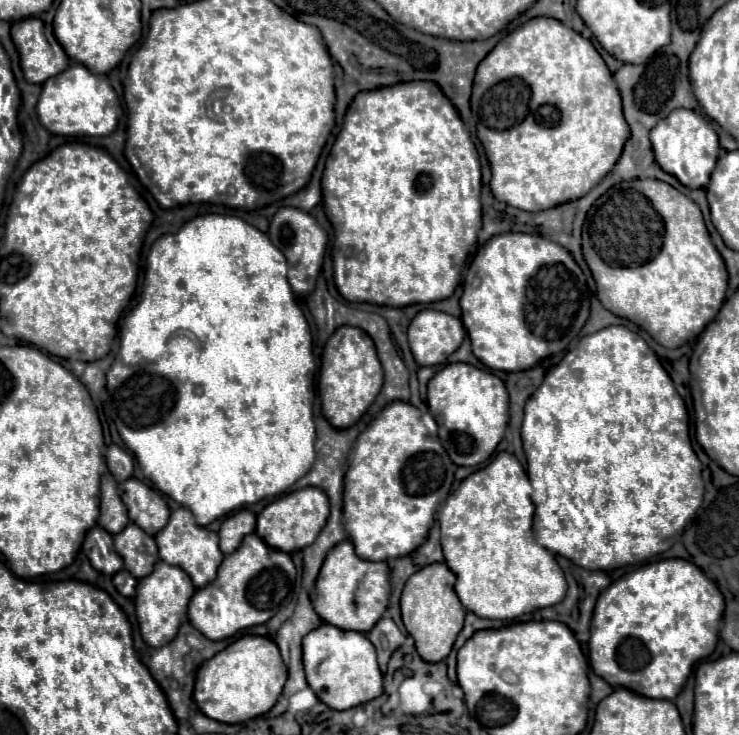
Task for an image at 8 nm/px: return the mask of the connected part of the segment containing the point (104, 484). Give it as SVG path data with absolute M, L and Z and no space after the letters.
M110 473L101 478L100 483L100 519L98 525L108 533L116 535L122 527L128 525L128 511L122 499L118 497L118 483Z

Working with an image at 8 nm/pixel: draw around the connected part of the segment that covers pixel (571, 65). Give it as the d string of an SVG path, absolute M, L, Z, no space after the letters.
M536 17L530 23L526 23L524 27L518 27L516 31L506 35L482 59L482 63L478 65L474 76L472 115L474 115L474 121L476 121L476 129L478 129L478 139L482 141L482 147L486 151L486 157L488 157L490 167L492 167L490 189L492 189L494 197L512 205L512 207L524 209L524 211L544 211L544 209L550 209L550 207L556 207L560 203L568 203L568 201L574 201L574 199L580 199L582 195L586 195L614 167L614 163L622 155L626 135L630 135L630 131L626 131L626 121L624 121L624 115L622 115L622 99L620 99L618 87L616 87L616 83L612 79L612 73L608 71L604 59L600 57L600 53L580 33L562 25L558 19L550 19L550 17Z

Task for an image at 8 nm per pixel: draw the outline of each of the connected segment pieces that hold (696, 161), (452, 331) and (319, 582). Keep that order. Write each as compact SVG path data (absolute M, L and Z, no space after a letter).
M674 109L668 117L664 117L652 131L650 143L656 157L656 163L670 175L674 175L684 187L700 189L708 185L710 171L718 159L718 135L708 125L708 121L692 109Z
M434 309L420 311L408 327L410 349L420 367L444 363L460 347L462 339L462 321Z
M350 541L338 543L324 559L316 579L314 611L318 617L342 631L370 631L388 607L390 597L390 569L382 563L364 561L354 553Z

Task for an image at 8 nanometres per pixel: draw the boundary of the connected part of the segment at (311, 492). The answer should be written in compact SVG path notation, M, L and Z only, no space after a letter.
M306 487L300 491L288 493L284 497L278 497L270 505L266 505L266 509L262 509L262 513L258 515L256 535L264 543L268 543L268 547L284 553L292 553L314 543L314 539L318 537L318 531L326 525L328 515L330 515L330 503L326 493L316 487Z

